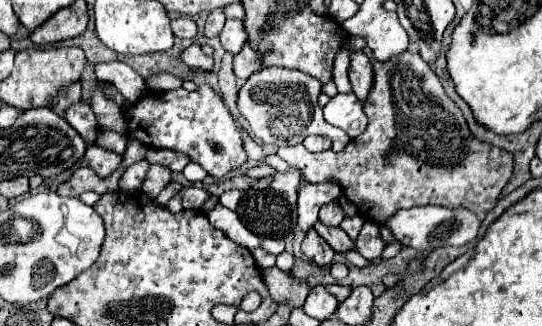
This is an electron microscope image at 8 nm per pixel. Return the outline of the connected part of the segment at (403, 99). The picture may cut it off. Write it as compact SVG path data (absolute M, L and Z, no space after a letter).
M405 52L403 56L395 56L395 60L371 60L373 62L373 86L363 102L363 110L369 116L369 124L361 136L351 140L347 148L339 154L333 150L325 152L309 152L303 144L279 148L277 154L291 166L301 170L309 182L327 182L329 178L337 178L343 194L359 206L359 216L363 220L383 222L393 216L399 208L413 206L445 206L445 208L467 208L475 214L489 212L495 208L497 198L511 178L513 158L507 150L495 148L481 140L475 140L467 128L467 122L461 110L453 100L447 98L443 86L429 64L417 52Z

